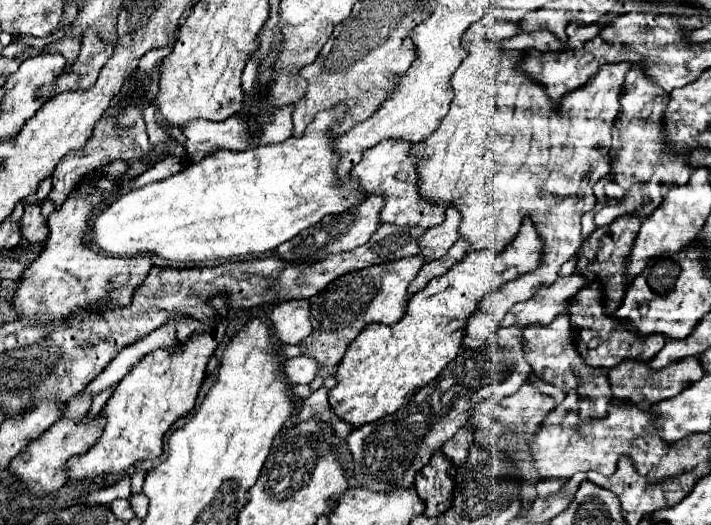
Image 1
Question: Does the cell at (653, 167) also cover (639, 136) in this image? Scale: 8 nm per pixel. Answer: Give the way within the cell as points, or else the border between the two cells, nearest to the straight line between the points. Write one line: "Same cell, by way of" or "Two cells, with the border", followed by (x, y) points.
Same cell, by way of (646, 151)

